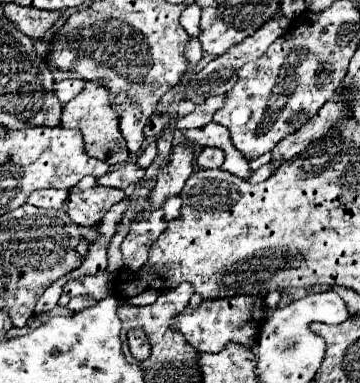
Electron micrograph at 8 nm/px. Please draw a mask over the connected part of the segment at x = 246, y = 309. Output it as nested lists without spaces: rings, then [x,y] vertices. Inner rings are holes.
[[[240,295],[240,297],[230,297],[230,299],[214,299],[214,301],[202,301],[200,307],[186,307],[180,315],[174,317],[174,331],[182,333],[184,339],[198,351],[204,353],[218,353],[228,341],[242,343],[244,347],[250,345],[252,339],[256,339],[260,325],[264,321],[262,315],[264,309],[264,297],[250,297],[250,295]]]

